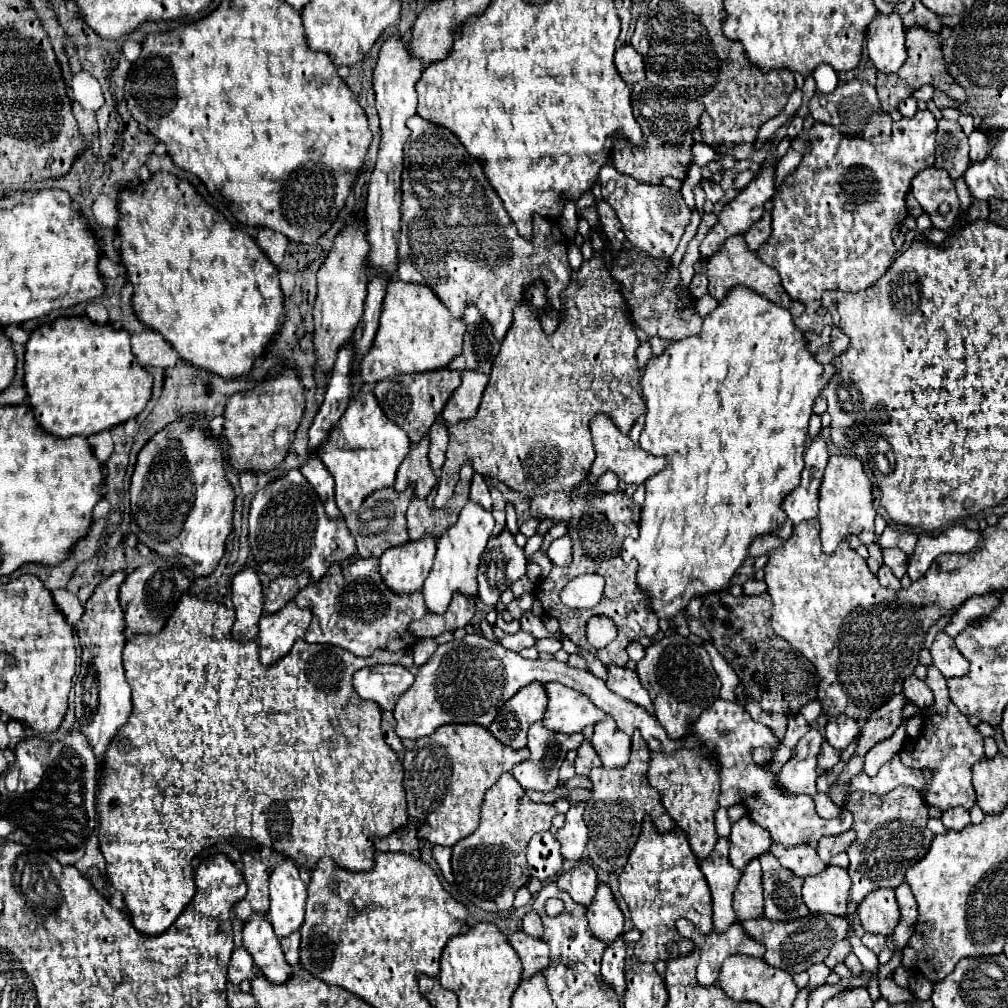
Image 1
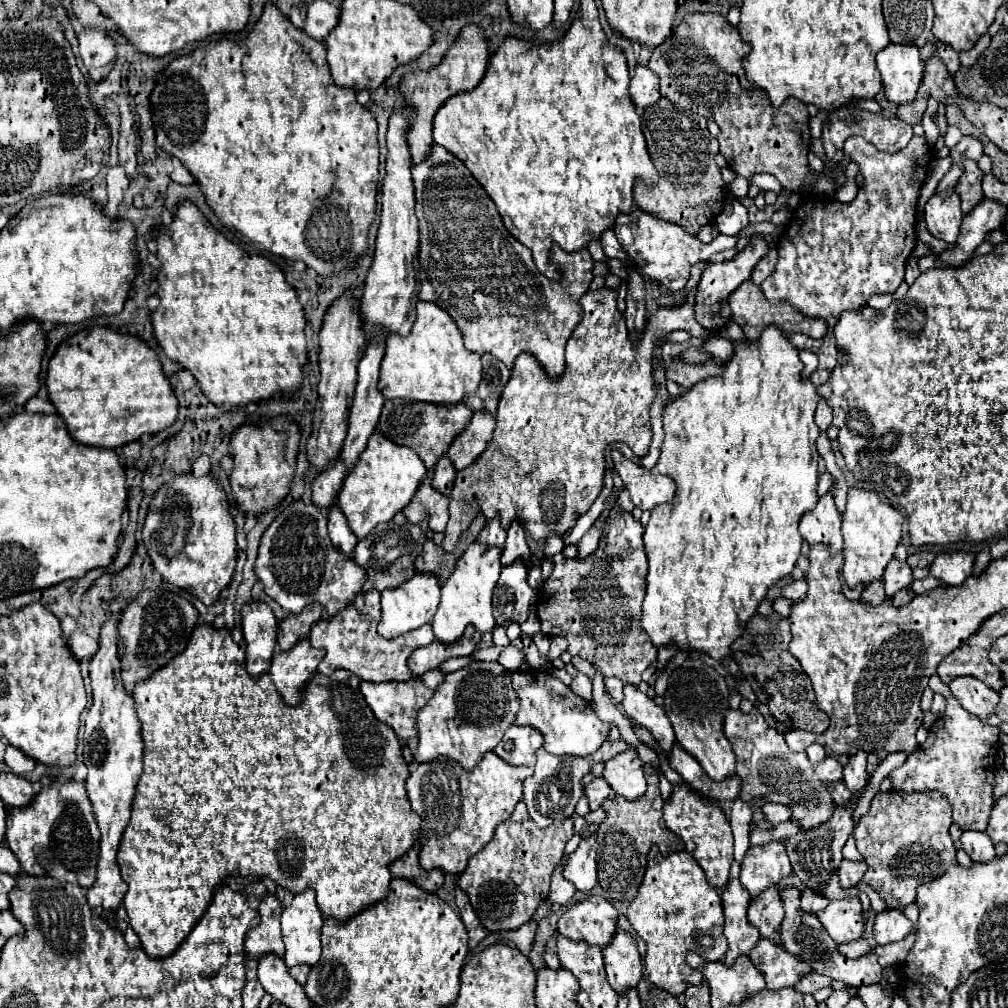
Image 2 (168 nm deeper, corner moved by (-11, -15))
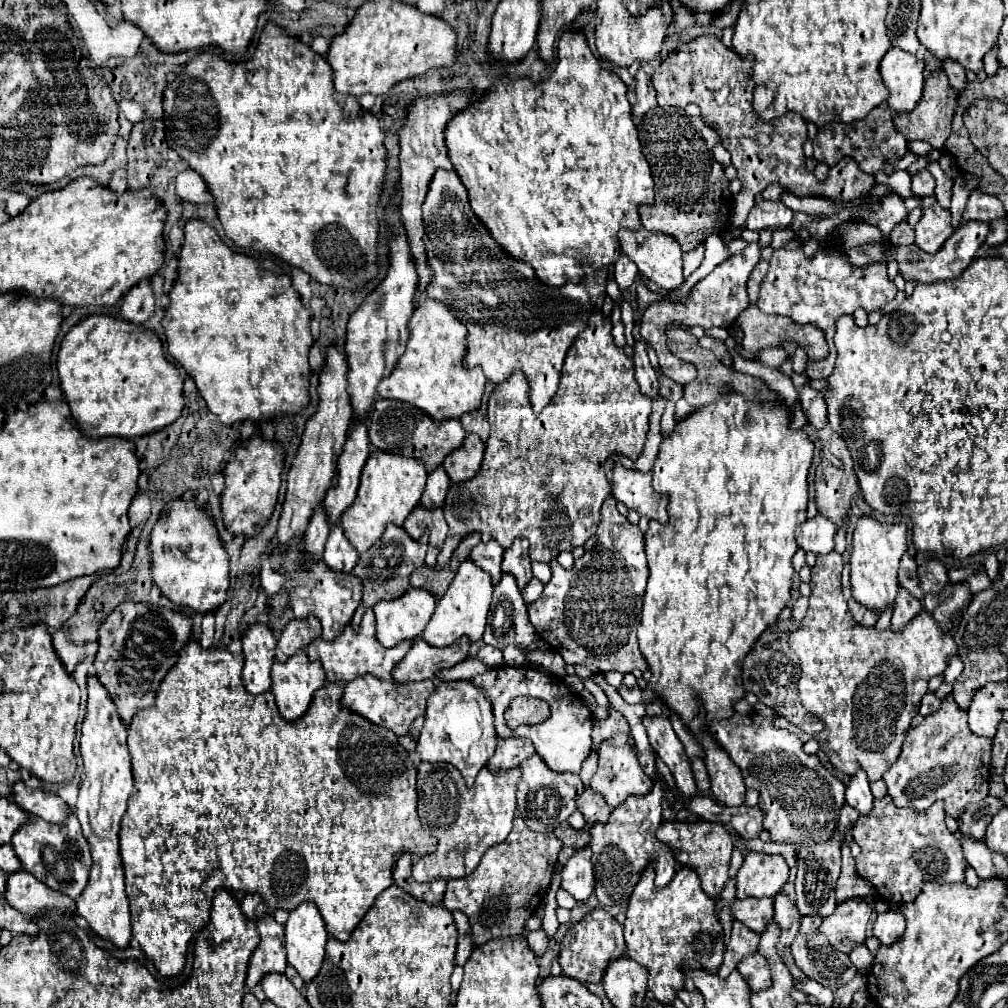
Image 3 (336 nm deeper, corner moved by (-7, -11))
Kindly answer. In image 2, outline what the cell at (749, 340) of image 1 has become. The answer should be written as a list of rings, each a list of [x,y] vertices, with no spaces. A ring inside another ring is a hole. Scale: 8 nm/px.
[[[764,327],[762,335],[756,341],[732,341],[734,355],[724,361],[722,375],[708,377],[684,393],[680,393],[678,399],[672,399],[664,405],[664,443],[660,451],[658,463],[652,467],[652,473],[668,475],[676,483],[676,495],[672,503],[662,503],[652,509],[652,517],[646,525],[644,533],[644,549],[648,560],[648,587],[646,597],[642,605],[642,627],[650,635],[650,641],[656,647],[662,645],[676,645],[680,649],[688,651],[704,651],[714,659],[724,659],[730,655],[730,645],[736,637],[740,637],[742,627],[746,619],[750,619],[756,613],[758,603],[766,597],[766,591],[772,583],[792,573],[796,559],[800,557],[800,545],[802,535],[798,531],[798,521],[802,513],[810,511],[818,503],[816,483],[818,483],[818,451],[816,451],[816,437],[820,435],[818,425],[814,423],[814,411],[818,407],[820,395],[816,391],[816,385],[810,379],[802,379],[802,361],[798,357],[798,349],[792,345],[792,341],[782,333],[778,327]]]

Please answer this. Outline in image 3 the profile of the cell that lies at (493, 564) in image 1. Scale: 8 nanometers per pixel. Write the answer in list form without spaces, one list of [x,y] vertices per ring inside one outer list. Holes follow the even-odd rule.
[[[502,575],[500,583],[494,587],[490,619],[482,641],[496,649],[504,649],[506,645],[526,647],[534,639],[536,629],[528,619],[526,603],[518,585],[510,579],[510,575]]]

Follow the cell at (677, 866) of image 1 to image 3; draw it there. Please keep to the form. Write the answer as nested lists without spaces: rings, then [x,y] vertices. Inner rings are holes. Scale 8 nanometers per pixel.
[[[648,867],[634,893],[630,895],[626,921],[624,921],[624,937],[626,937],[626,957],[644,965],[650,973],[650,991],[654,997],[670,1005],[676,995],[682,991],[682,977],[678,971],[680,961],[694,959],[708,973],[716,975],[718,967],[724,959],[724,931],[722,923],[714,915],[714,901],[700,887],[700,879],[688,867],[682,867],[672,883],[664,889],[656,889],[654,885],[654,869]]]

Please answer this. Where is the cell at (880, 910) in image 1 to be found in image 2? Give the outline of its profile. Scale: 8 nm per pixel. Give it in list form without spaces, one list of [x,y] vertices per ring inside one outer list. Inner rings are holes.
[[[888,909],[876,915],[874,921],[874,939],[878,945],[900,941],[912,931],[912,923],[900,909]]]

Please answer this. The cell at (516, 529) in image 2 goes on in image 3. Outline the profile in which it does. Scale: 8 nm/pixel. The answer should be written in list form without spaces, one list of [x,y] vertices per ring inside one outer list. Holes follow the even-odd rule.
[[[516,539],[514,547],[510,547],[510,551],[504,553],[502,571],[512,575],[518,581],[520,589],[524,589],[528,585],[528,581],[532,579],[532,569],[530,569],[526,539]]]

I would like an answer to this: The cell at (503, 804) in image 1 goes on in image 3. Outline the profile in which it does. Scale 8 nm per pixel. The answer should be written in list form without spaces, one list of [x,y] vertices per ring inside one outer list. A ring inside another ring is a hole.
[[[518,817],[508,839],[486,851],[474,875],[448,881],[442,905],[448,911],[462,911],[468,917],[474,945],[482,945],[494,937],[522,935],[526,921],[544,903],[560,847],[562,843],[554,833],[534,833]]]

